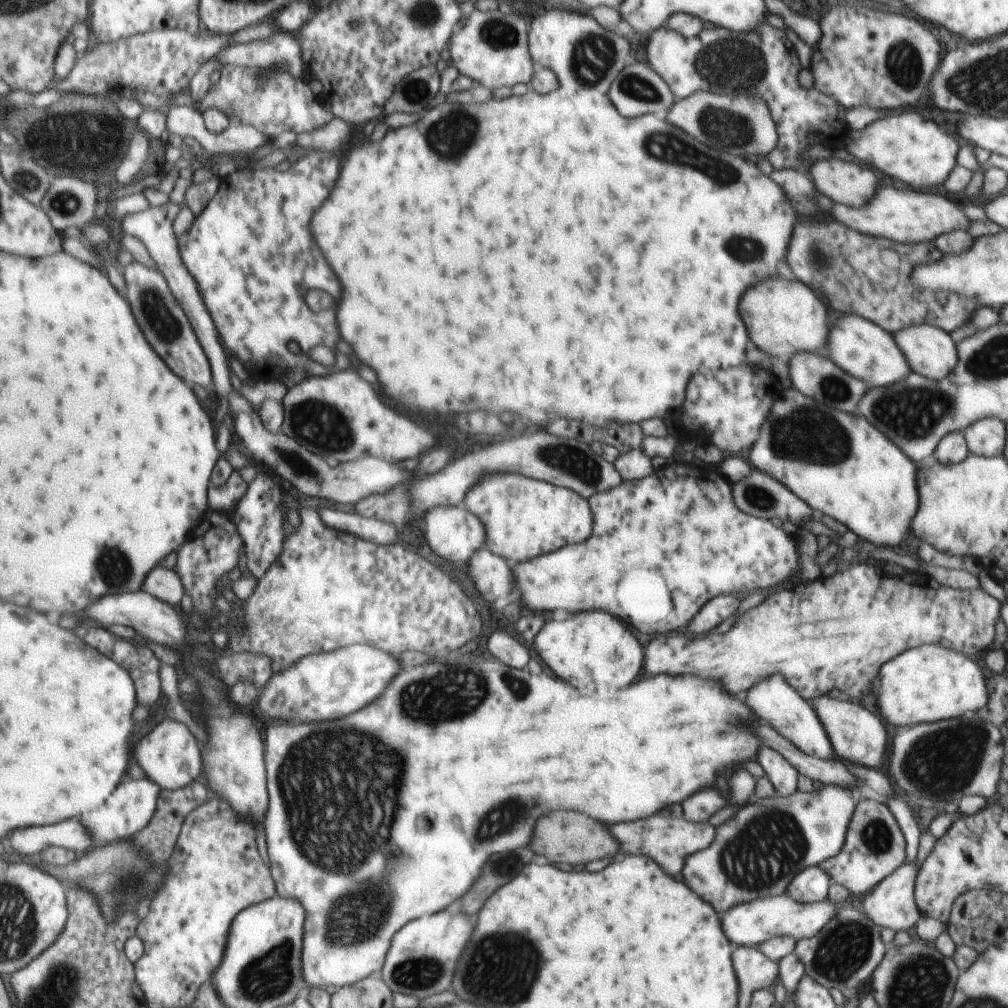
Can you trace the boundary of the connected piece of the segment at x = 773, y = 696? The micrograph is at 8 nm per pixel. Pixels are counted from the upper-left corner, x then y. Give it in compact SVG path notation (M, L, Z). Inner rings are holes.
M768 676L766 680L760 680L750 688L744 696L744 704L764 722L768 722L778 734L782 734L786 740L790 740L798 750L802 750L807 755L817 756L821 759L830 759L835 756L831 740L822 730L820 720L814 716L814 708L802 696L790 688L790 684L782 676Z

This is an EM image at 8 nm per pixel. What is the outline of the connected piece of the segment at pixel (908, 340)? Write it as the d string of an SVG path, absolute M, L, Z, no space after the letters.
M910 325L892 334L912 373L939 381L957 363L957 348L948 332L934 325Z

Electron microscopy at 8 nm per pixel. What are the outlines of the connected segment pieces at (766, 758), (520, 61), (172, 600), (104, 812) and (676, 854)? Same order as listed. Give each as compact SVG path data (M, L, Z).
M762 746L758 752L758 762L762 764L778 795L787 797L797 791L799 772L786 762L782 754L774 752L768 746Z
M475 8L463 18L448 41L446 55L449 64L456 66L459 74L490 90L528 84L534 65L527 45L528 29L529 24L516 12L507 14L500 9L480 11Z
M164 564L158 565L149 572L149 578L143 583L142 590L174 606L176 604L180 606L184 596L180 576L174 572L174 569L169 569Z
M147 778L128 780L118 785L116 790L109 796L106 804L94 809L78 818L86 829L91 833L93 846L96 844L116 843L130 838L134 833L142 830L152 818L157 803L157 796L162 791Z
M654 814L646 820L626 822L626 824L612 824L608 826L608 832L616 843L620 844L620 850L624 854L644 854L668 874L678 874L688 855L694 854L706 848L715 837L715 828L709 823L692 824L684 818L672 818L664 814Z

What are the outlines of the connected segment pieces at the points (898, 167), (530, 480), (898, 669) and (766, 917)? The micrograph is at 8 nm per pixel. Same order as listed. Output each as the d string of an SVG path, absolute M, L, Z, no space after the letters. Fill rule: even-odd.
M916 111L878 118L862 128L847 133L846 150L864 160L874 171L900 180L914 189L934 188L944 184L950 171L958 167L956 155L962 143L952 132L943 131L937 122Z
M520 473L486 474L464 496L464 506L482 522L485 546L510 564L586 540L593 529L589 502L573 490Z
M932 644L932 646L920 646L920 648L914 648L914 650L908 650L908 652L899 654L896 656L896 658L885 662L885 664L882 665L882 668L880 668L880 672L878 672L877 684L878 690L876 690L876 692L878 692L878 700L876 700L876 704L878 704L878 712L882 714L882 718L888 722L893 731L897 731L897 729L900 727L912 727L915 724L935 723L938 722L938 720L958 718L961 717L964 712L976 712L979 708L982 708L987 703L989 697L985 685L984 672L980 670L978 664L974 662L974 660L966 658L965 654L957 653L953 650L935 644Z
M788 895L762 897L740 903L719 917L723 933L735 947L758 947L774 937L794 937L797 941L814 936L831 918L839 906L830 901L812 904L796 902Z

